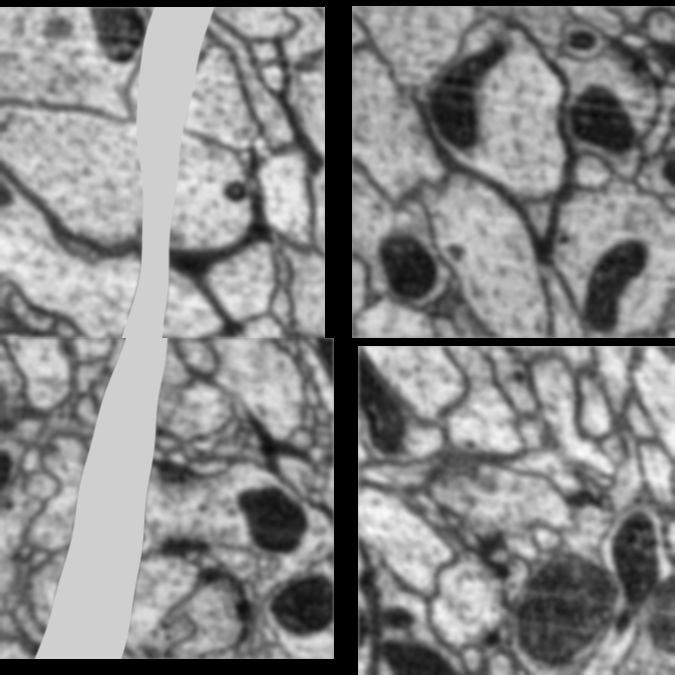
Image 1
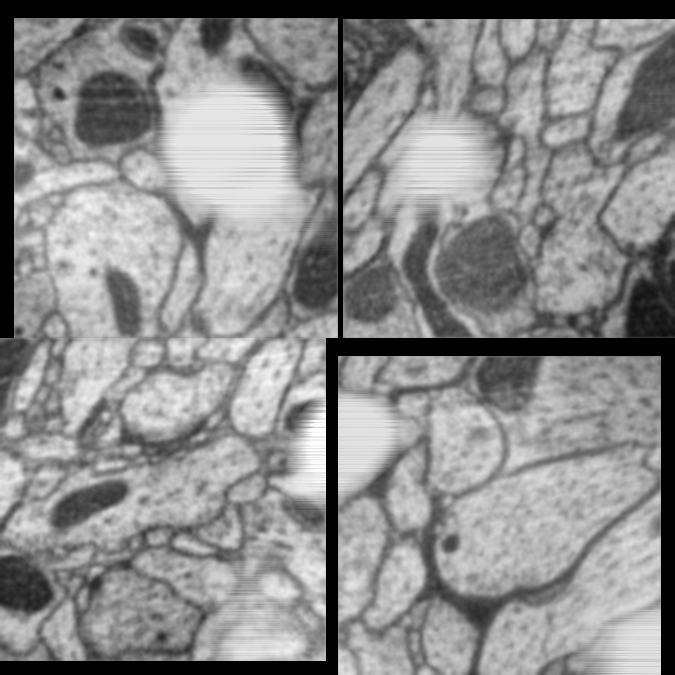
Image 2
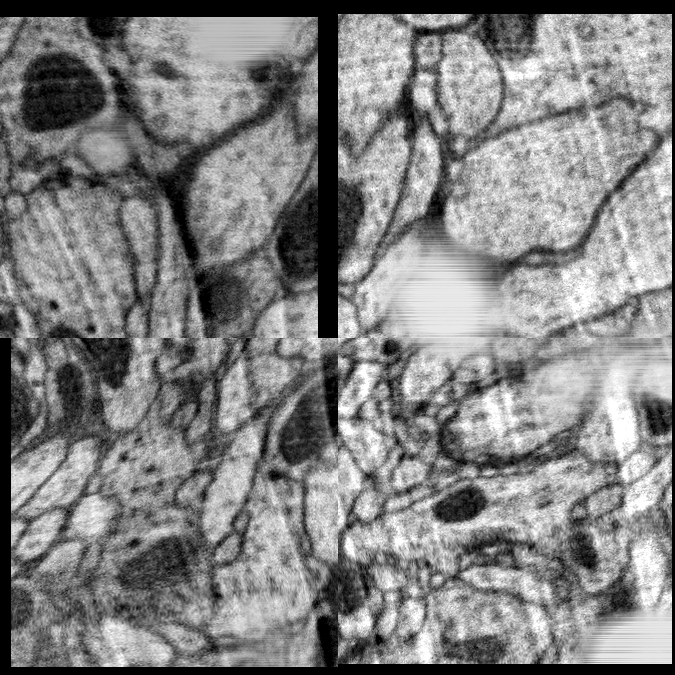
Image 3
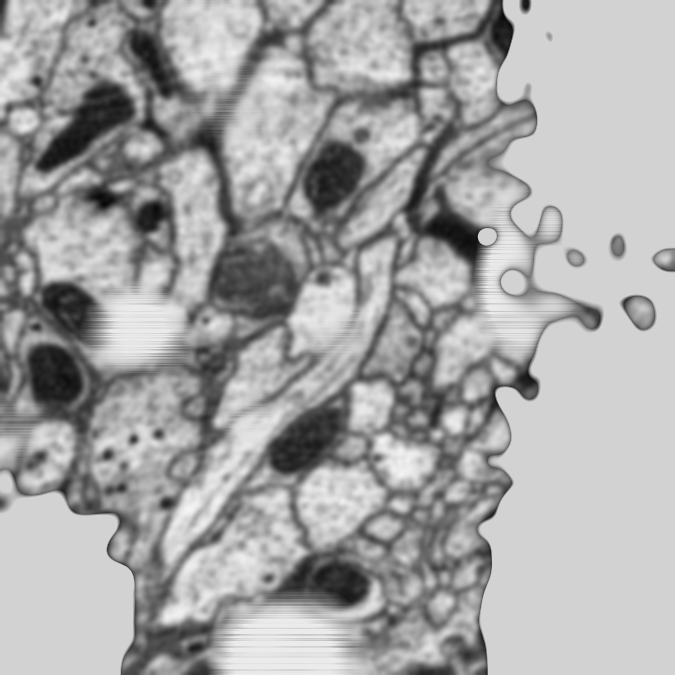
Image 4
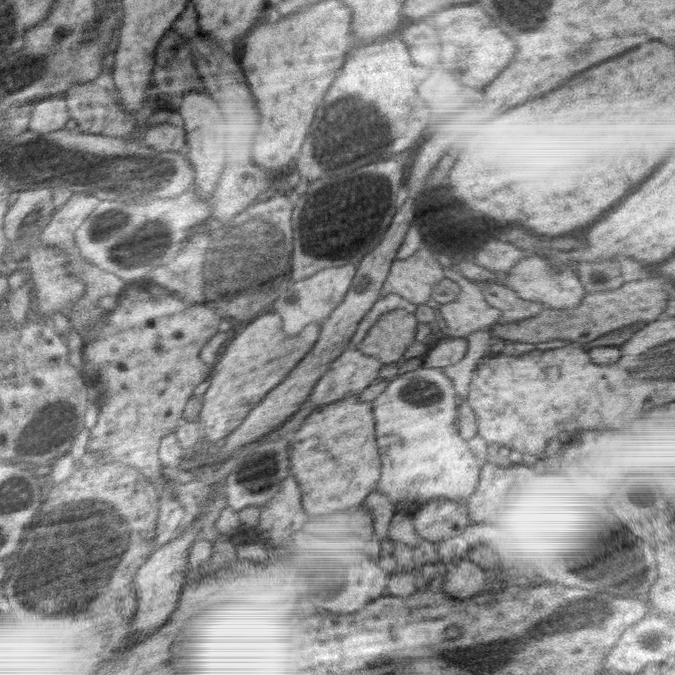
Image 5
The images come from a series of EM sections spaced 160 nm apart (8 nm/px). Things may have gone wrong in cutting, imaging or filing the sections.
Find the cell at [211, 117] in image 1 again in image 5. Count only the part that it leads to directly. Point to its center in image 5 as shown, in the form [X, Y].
[473, 51]

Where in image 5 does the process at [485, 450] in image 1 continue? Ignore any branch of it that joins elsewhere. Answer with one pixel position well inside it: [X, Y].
[256, 364]

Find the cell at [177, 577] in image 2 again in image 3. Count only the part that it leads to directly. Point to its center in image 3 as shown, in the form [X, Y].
[492, 577]

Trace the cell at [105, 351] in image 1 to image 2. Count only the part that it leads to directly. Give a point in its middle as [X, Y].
[231, 346]

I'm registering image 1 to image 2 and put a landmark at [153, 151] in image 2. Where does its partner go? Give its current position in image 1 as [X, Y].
[565, 149]

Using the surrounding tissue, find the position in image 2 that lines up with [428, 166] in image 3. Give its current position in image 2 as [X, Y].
[421, 510]

